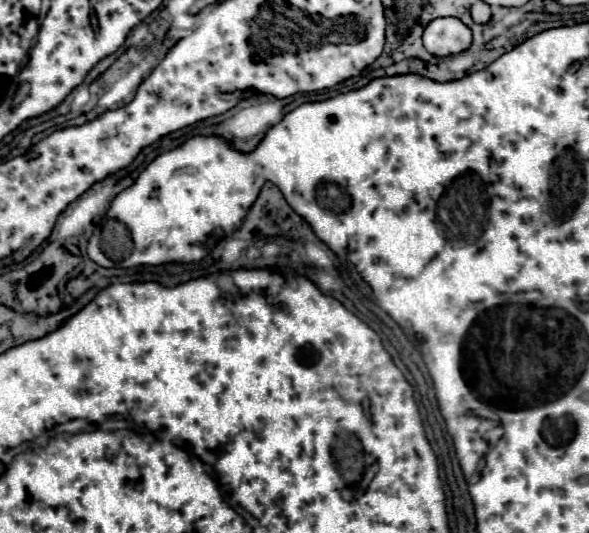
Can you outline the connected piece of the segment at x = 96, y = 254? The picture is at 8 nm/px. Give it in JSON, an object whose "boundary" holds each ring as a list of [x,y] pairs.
{"boundary":[[[98,226],[96,234],[94,234],[94,236],[90,238],[90,242],[88,242],[87,254],[93,262],[101,267],[113,268],[117,265],[116,262],[112,262],[110,258],[106,258],[104,252],[100,250],[100,226]]]}

